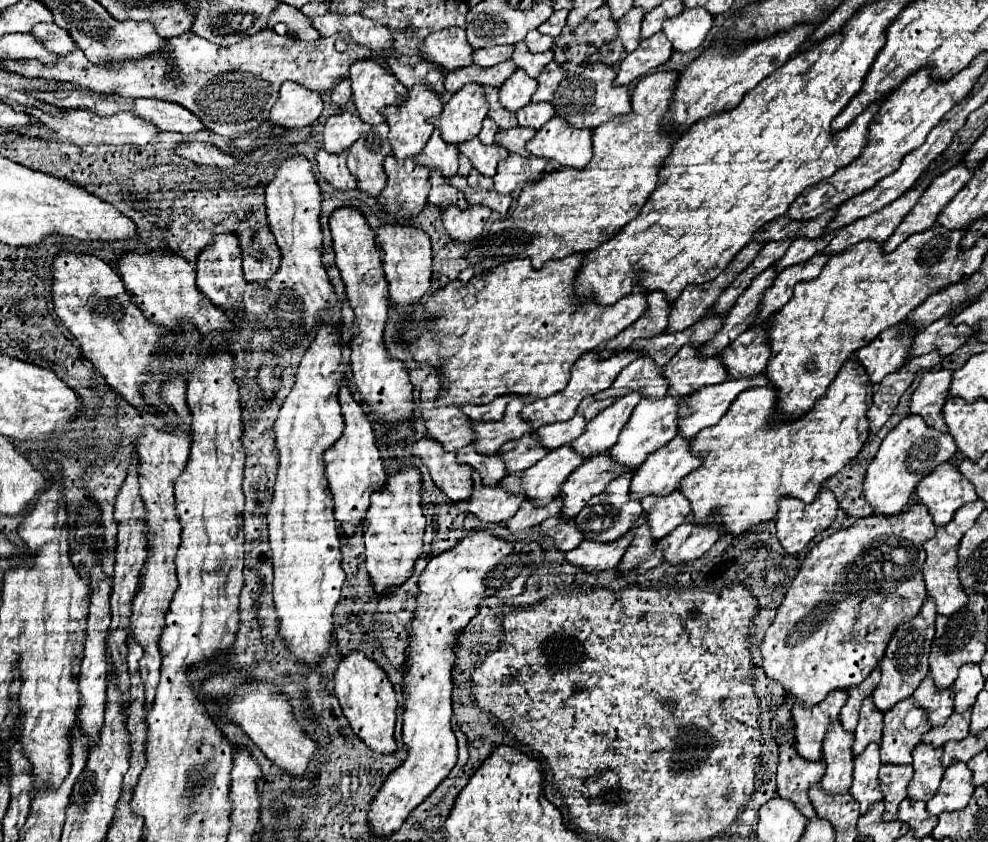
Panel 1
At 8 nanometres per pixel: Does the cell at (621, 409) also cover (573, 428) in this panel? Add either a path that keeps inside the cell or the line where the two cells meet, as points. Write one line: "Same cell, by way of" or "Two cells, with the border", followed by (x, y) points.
Two cells, with the border (570, 446), (577, 437), (585, 433), (589, 421), (594, 419), (599, 413), (602, 413), (607, 407), (610, 407), (614, 400)

